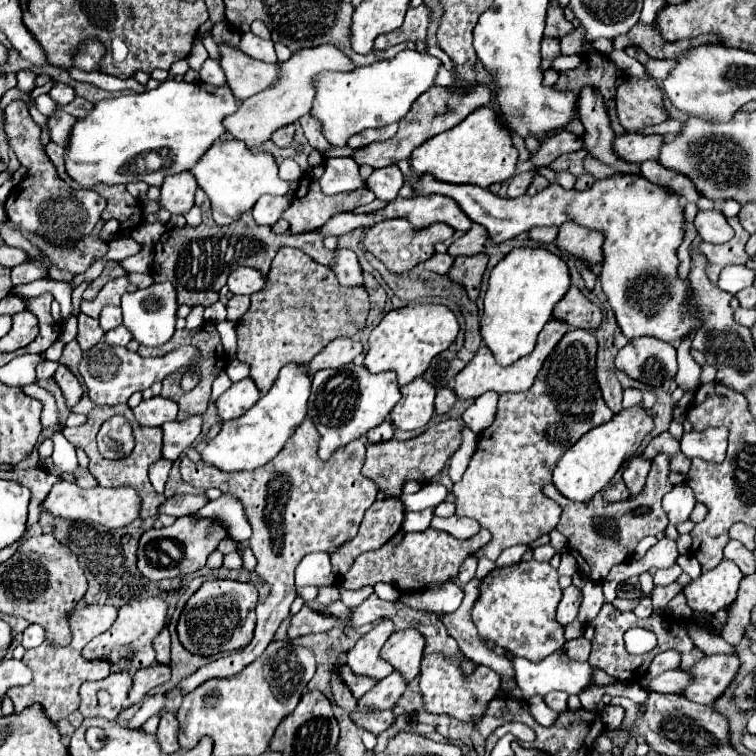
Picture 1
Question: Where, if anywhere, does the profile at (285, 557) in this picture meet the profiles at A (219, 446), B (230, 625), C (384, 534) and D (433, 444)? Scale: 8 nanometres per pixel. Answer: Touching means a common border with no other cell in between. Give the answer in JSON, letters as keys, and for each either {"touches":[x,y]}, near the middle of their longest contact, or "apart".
{"A":{"touches":[257,467]},"B":{"touches":[253,631]},"C":{"touches":[359,526]},"D":{"touches":[363,465]}}

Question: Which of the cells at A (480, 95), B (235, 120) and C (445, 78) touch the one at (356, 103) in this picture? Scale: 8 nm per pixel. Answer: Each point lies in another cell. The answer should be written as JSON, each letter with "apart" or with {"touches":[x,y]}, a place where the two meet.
{"A":{"touches":[415,101]},"B":{"touches":[317,77]},"C":{"touches":[436,74]}}

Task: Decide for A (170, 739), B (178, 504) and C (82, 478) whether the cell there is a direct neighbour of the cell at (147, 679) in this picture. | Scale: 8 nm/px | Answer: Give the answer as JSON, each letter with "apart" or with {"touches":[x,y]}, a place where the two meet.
{"A":"apart","B":"apart","C":"apart"}

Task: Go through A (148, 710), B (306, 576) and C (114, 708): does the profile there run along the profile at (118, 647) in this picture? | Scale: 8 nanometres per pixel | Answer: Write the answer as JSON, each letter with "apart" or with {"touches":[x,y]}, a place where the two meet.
{"A":"apart","B":"apart","C":{"touches":[123,668]}}

